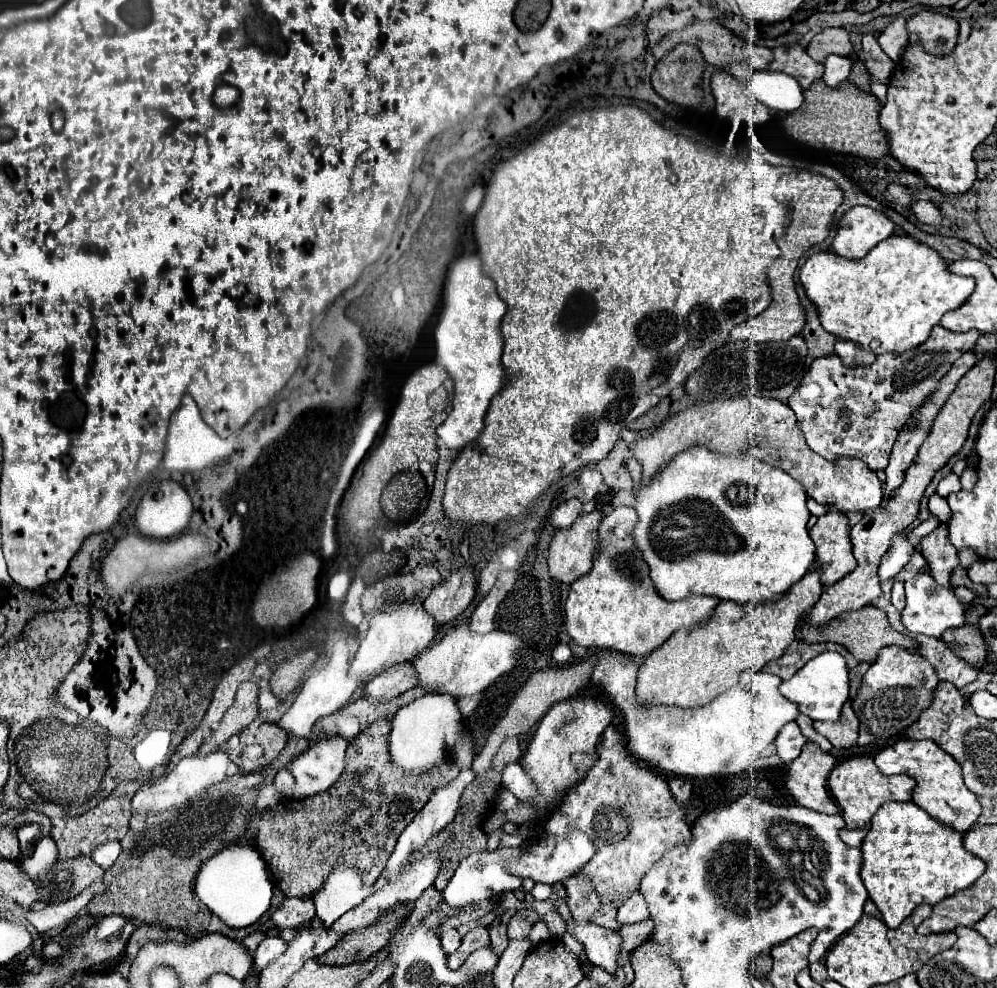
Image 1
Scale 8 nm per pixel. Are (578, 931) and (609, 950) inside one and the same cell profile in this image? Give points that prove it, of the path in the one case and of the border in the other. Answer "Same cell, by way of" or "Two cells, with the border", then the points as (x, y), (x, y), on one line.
Same cell, by way of (591, 935)

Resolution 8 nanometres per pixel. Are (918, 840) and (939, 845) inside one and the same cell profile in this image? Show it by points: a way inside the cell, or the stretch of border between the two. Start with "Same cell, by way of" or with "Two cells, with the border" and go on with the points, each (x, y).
Same cell, by way of (929, 840)

